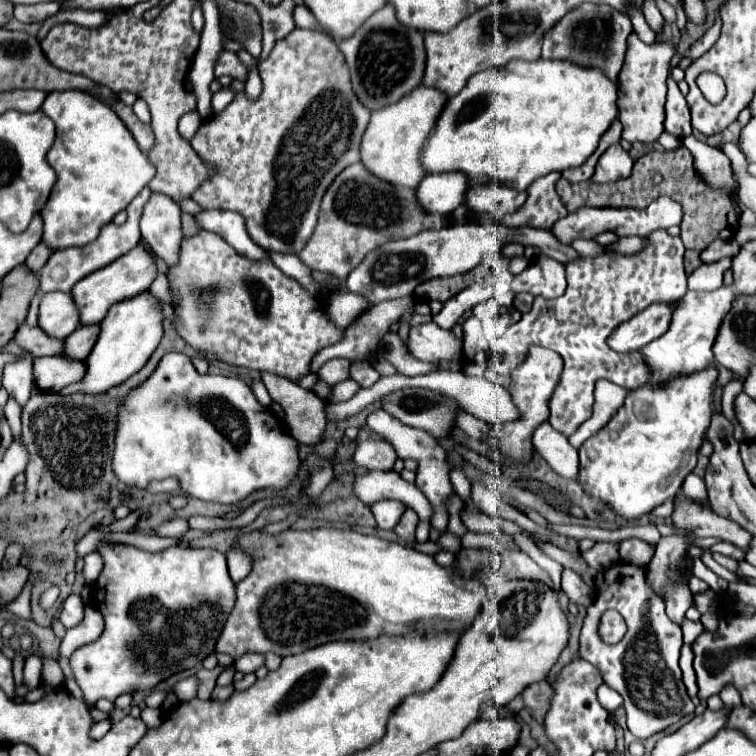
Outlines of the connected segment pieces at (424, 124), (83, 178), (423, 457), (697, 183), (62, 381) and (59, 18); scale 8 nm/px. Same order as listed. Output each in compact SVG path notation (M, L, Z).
M422 86L410 92L410 96L404 96L398 104L374 112L360 144L360 160L364 168L372 176L378 176L378 180L386 180L388 184L416 188L426 176L420 166L420 148L434 128L434 122L438 120L444 102L446 96L442 96L442 92Z
M80 90L50 92L42 112L56 124L56 142L48 152L48 162L58 174L58 182L42 208L42 244L52 252L86 246L96 240L100 228L122 212L132 198L148 186L154 166L140 152L136 140L122 120L98 98Z
M374 410L370 416L368 416L368 428L374 430L376 434L380 434L386 442L390 442L396 452L398 452L398 458L406 460L406 458L412 458L418 462L418 470L416 470L416 486L424 492L424 496L430 500L432 508L434 508L434 514L430 518L430 524L434 530L438 532L444 532L446 526L448 526L448 510L446 510L446 502L450 496L454 496L454 486L450 482L450 470L446 466L446 450L436 442L436 438L432 438L428 432L422 432L422 430L416 430L416 428L410 428L410 426L404 426L402 422L394 420L388 412L384 410Z
M678 146L676 150L670 150L670 152L650 152L650 154L646 154L640 160L634 162L632 176L622 180L622 182L598 186L592 180L572 184L572 182L560 178L558 184L556 184L556 192L560 194L568 212L574 212L582 206L592 206L592 208L644 208L660 196L668 196L668 198L680 202L682 212L684 212L684 218L682 218L682 224L680 224L680 230L682 230L680 238L686 246L684 268L686 268L686 274L690 274L690 272L694 272L694 268L698 268L702 264L700 252L716 238L732 238L734 228L736 228L734 216L730 214L730 212L734 212L730 198L726 196L724 190L708 188L698 178L698 174L694 172L692 160L694 158L690 156L688 148L684 148L684 146Z
M62 356L34 358L34 392L60 392L84 376L84 362L66 360Z
M82 9L76 10L60 10L56 15L48 18L40 31L38 32L36 38L39 43L45 38L46 34L49 32L50 28L56 24L61 24L64 22L72 22L81 26L95 28L101 26L106 22L112 15L107 14L102 11L86 11Z

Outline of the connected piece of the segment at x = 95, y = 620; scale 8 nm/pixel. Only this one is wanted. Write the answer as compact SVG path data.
M86 608L82 622L76 624L74 628L68 628L60 646L60 658L68 658L76 648L96 640L102 634L102 630L104 630L102 614L94 608Z

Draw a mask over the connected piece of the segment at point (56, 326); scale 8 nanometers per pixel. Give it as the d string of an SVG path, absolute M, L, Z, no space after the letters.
M44 294L38 312L38 328L42 328L48 336L58 336L58 340L64 340L78 328L78 312L70 294Z

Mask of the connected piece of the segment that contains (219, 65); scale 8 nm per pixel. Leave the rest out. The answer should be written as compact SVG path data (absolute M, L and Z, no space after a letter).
M222 50L218 54L218 60L214 64L214 76L220 78L224 74L228 74L232 78L238 78L238 80L246 80L246 66L238 60L238 56L234 52Z

